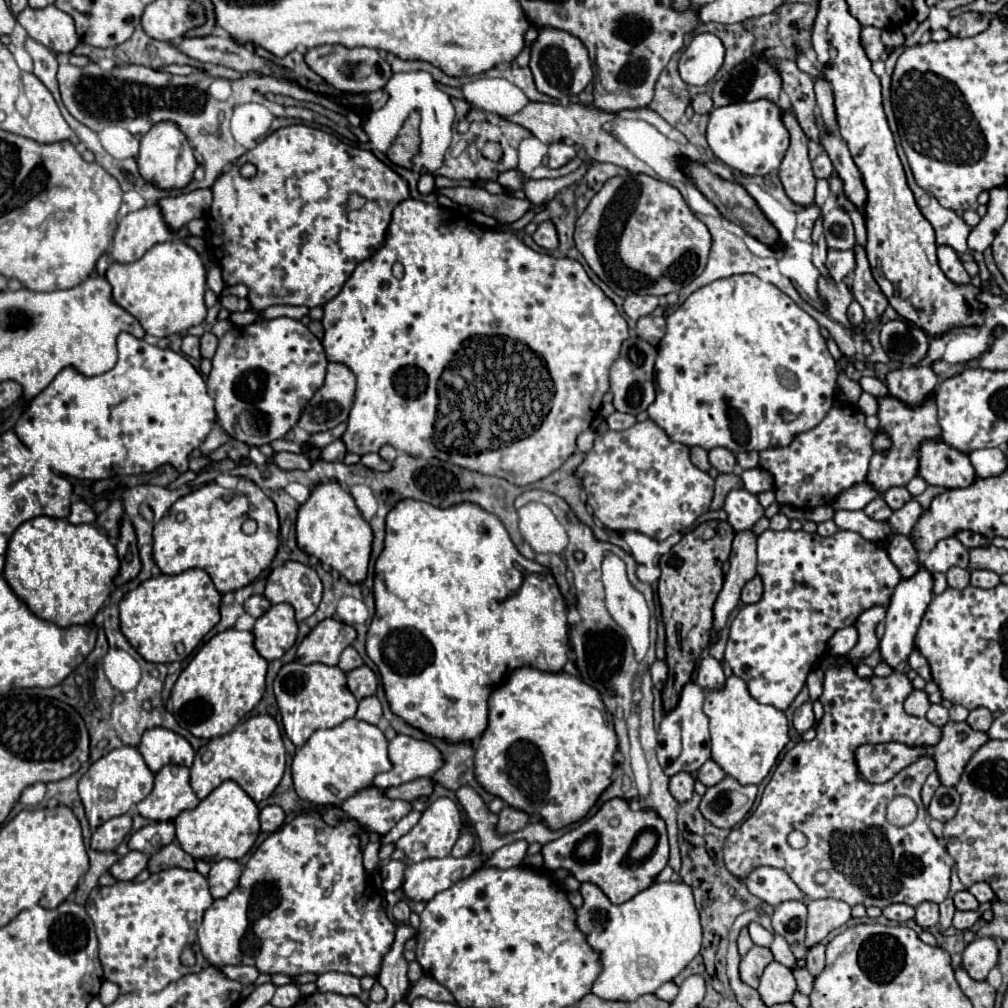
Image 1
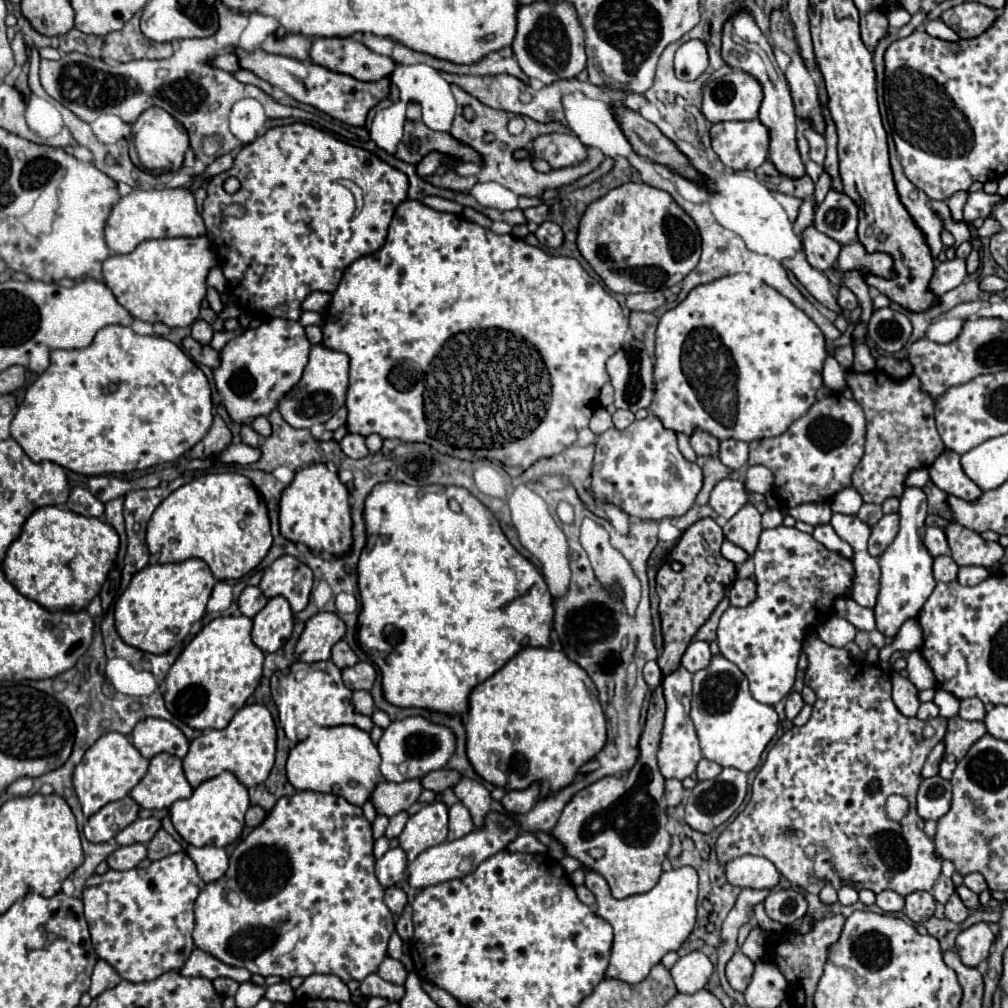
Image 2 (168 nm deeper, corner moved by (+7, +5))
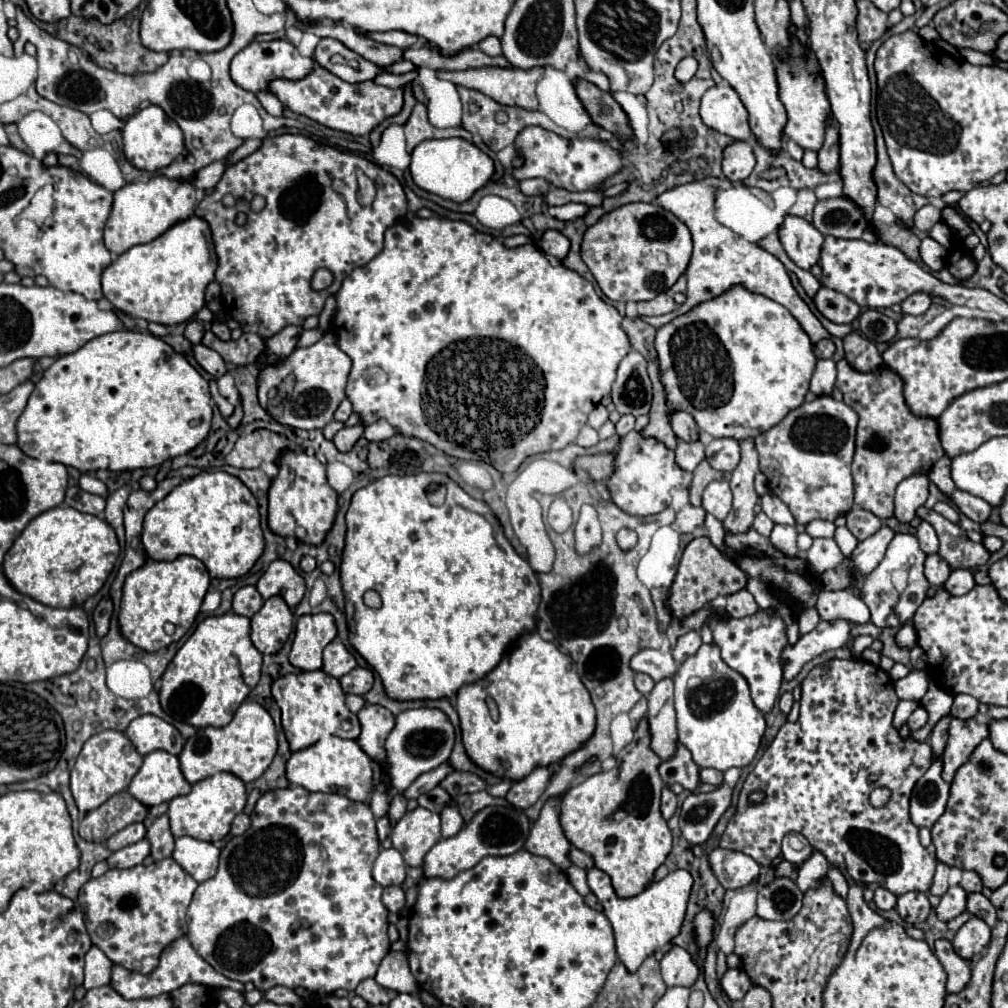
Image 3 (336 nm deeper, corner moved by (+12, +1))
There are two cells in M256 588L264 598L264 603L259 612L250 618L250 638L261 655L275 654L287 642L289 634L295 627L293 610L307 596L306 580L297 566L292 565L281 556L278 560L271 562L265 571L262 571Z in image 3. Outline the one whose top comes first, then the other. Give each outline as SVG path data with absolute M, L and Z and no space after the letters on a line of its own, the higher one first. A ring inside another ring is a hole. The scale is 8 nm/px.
M283 556L271 562L269 567L262 571L256 588L264 599L271 598L271 596L282 596L293 610L307 596L308 590L304 574Z
M282 596L264 599L262 608L250 618L250 638L261 655L281 650L295 627L293 613Z

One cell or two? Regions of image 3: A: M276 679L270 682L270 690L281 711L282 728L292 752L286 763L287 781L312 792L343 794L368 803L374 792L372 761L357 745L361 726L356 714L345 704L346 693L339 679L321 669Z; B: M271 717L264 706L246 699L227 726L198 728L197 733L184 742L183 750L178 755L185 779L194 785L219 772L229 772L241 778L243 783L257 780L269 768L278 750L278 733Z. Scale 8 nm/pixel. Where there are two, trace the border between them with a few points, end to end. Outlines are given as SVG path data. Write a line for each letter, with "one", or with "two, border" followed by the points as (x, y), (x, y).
A: two, border (355, 740), (332, 734), (323, 734), (311, 745), (292, 753)
B: one

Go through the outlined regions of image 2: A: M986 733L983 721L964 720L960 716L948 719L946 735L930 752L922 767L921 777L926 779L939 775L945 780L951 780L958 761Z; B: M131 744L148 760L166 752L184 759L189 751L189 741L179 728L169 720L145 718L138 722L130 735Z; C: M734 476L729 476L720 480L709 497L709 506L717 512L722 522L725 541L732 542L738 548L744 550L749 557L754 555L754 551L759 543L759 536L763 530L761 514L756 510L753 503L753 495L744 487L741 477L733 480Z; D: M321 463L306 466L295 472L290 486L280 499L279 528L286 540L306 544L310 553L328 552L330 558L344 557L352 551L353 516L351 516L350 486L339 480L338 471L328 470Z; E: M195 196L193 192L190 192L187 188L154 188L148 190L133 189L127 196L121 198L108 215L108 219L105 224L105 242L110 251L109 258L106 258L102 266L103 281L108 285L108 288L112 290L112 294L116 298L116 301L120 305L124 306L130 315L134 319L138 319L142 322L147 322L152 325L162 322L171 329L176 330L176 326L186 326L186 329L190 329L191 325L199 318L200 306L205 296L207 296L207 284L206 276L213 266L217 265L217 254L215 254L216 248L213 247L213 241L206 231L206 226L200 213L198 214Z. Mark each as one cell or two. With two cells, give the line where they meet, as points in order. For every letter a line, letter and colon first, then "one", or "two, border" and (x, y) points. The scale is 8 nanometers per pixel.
A: two, border (943, 741), (944, 748), (938, 767), (939, 774)
B: one
C: two, border (751, 499), (732, 517), (724, 521)
D: one
E: two, border (207, 235), (150, 238), (141, 241), (127, 253), (110, 254)

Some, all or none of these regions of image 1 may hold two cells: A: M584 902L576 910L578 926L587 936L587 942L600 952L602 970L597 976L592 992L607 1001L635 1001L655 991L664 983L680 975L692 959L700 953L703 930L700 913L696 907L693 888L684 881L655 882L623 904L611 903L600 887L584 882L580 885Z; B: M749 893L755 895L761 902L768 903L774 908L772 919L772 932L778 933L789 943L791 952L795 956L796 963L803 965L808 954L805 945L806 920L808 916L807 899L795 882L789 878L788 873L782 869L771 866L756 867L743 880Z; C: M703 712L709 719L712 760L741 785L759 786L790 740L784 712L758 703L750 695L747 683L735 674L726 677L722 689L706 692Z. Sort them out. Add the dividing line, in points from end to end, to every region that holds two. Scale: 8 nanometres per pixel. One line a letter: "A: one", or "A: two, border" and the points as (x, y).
A: one
B: two, border (804, 899), (785, 900), (773, 907)
C: one

